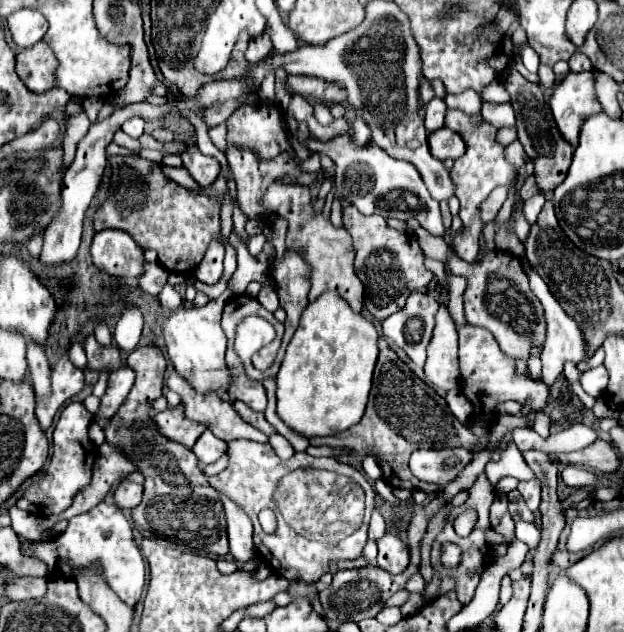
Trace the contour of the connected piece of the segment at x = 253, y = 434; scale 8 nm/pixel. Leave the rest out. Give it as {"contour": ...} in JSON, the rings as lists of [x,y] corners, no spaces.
{"contour":[[[172,374],[168,378],[168,388],[180,394],[184,406],[186,406],[186,416],[190,420],[196,420],[204,424],[208,430],[212,430],[218,438],[224,442],[236,440],[236,438],[246,438],[246,440],[256,440],[256,442],[268,442],[268,436],[248,424],[246,420],[240,418],[240,414],[234,410],[232,402],[220,400],[214,394],[196,394],[192,386],[180,380],[178,374]]]}

